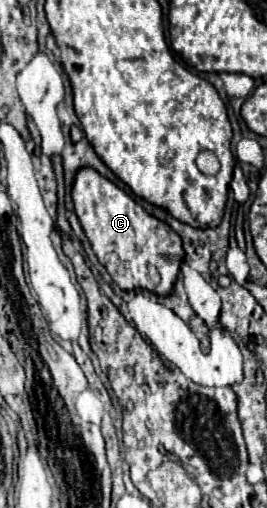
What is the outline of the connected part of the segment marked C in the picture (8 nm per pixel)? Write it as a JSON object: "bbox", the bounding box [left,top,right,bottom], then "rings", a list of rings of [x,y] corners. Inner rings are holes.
{"bbox":[72,170,184,296],"rings":[[[80,170],[72,186],[74,210],[82,230],[92,244],[98,262],[108,270],[120,290],[148,290],[156,296],[170,296],[184,262],[180,236],[166,222],[150,216],[122,188],[102,178],[96,170]],[[160,284],[160,290],[154,290]]]}

